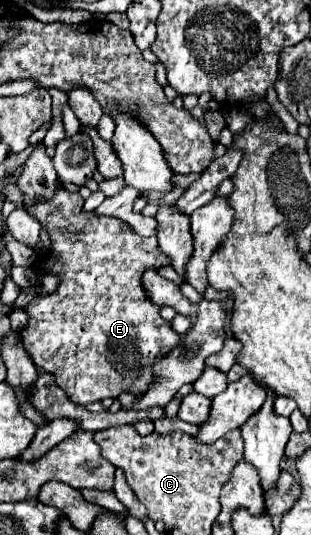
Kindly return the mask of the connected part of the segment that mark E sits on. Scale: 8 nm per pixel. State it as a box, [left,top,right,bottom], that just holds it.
[19,185,179,405]

